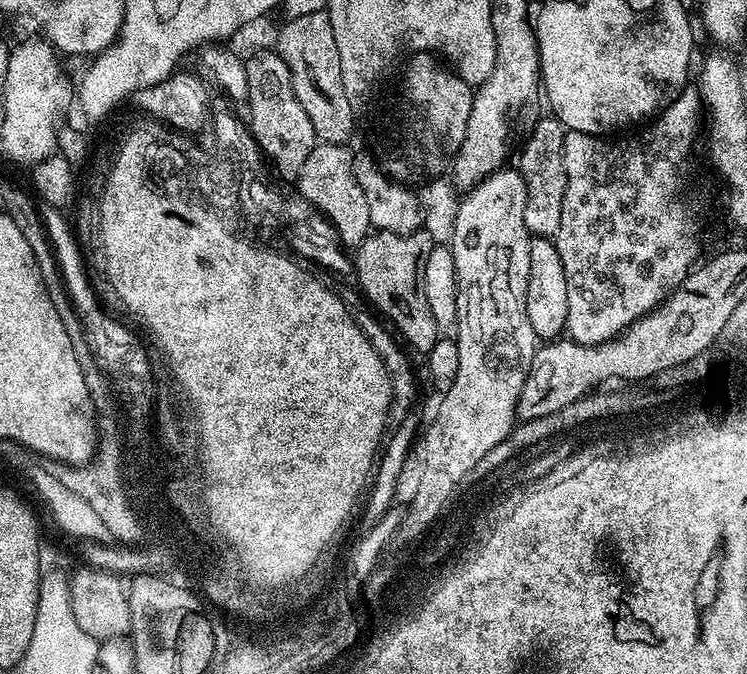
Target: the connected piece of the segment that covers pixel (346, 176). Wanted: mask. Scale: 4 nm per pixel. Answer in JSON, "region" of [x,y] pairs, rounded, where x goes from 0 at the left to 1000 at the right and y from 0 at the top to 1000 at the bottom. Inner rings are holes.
{"region":[[[423,212],[415,228],[410,228],[410,240],[404,240],[399,274],[403,288],[440,326],[442,338],[452,344],[456,364],[475,371],[495,349],[499,337],[495,312],[490,307],[490,288],[485,288],[485,276],[479,276],[479,264],[474,264],[474,231],[466,223],[458,214]]]}

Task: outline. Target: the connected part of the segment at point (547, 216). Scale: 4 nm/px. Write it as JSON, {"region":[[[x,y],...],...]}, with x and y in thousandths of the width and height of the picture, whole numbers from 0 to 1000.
{"region":[[[728,169],[703,206],[707,209],[701,214],[701,227],[696,231],[693,252],[704,270],[704,335],[714,352],[743,353],[747,347],[747,335],[752,335],[752,294],[758,294],[758,246],[752,240],[756,194],[755,182],[738,169]]]}

